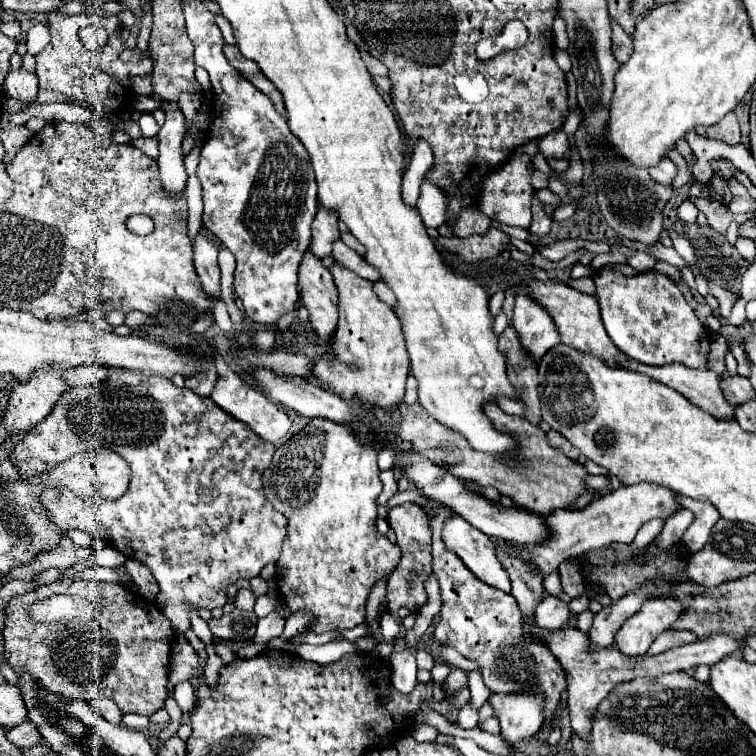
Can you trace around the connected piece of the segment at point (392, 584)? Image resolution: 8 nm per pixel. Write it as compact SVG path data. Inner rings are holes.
M400 504L390 510L388 514L388 524L396 532L398 546L402 550L400 564L388 578L388 594L386 594L386 604L390 604L390 612L396 612L400 606L406 606L408 610L416 612L424 602L428 602L428 594L424 594L424 582L428 574L432 574L432 554L430 554L430 542L432 542L432 532L428 526L428 516L424 510L416 504Z

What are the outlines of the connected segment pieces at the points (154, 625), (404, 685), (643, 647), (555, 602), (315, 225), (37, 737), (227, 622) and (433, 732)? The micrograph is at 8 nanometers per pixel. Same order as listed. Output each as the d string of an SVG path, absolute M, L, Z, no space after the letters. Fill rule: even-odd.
M58 580L48 586L40 586L24 596L14 596L6 606L6 626L4 626L4 650L6 660L16 670L28 672L42 688L64 700L92 700L110 698L118 708L128 714L152 716L164 706L168 696L168 674L170 674L170 644L174 638L174 628L168 618L158 610L156 602L108 582L92 580ZM52 594L60 594L62 610L60 624L36 624L26 618L26 608L32 602L44 600Z
M408 650L396 652L390 656L390 664L392 664L392 676L390 676L390 684L394 690L406 694L416 686L416 658L414 654L410 654Z
M654 598L644 602L644 606L632 614L616 634L616 646L626 656L638 656L648 650L648 646L666 632L682 614L680 600Z
M546 596L542 604L536 608L536 624L546 630L566 628L568 618L570 618L568 602L554 596Z
M320 208L312 222L312 244L310 250L316 256L330 256L332 244L338 240L338 216L330 210Z
M30 721L15 726L6 732L6 737L18 748L33 747L43 745L43 738L36 726Z
M234 608L230 614L224 614L222 618L212 618L208 626L216 640L246 642L246 640L252 640L256 632L256 622L258 622L258 616L254 612Z
M421 725L412 733L412 738L417 742L432 742L435 741L439 732L436 728L428 725Z

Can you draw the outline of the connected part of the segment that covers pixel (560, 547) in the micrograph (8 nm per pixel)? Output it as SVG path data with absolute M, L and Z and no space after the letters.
M640 482L634 486L622 486L600 500L588 504L584 510L554 510L546 522L550 528L552 538L546 544L538 546L524 546L526 556L534 560L534 566L540 568L544 574L550 574L560 566L570 556L582 556L588 554L590 550L604 548L612 542L624 542L630 544L638 532L638 528L654 518L666 520L674 512L680 510L678 504L678 494L674 490L668 490L666 486L660 484L648 484Z

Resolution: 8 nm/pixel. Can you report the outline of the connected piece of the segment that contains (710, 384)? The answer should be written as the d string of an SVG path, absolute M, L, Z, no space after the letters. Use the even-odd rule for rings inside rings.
M620 356L618 362L620 362L620 366L628 368L628 370L646 374L646 376L650 376L650 378L654 378L654 380L658 380L658 382L662 382L662 384L674 388L674 390L678 390L678 392L684 394L690 402L694 402L696 406L700 406L702 410L710 412L710 414L716 416L716 418L722 418L722 420L726 420L726 422L734 418L734 406L728 404L728 400L724 398L724 392L722 392L722 388L720 388L722 376L716 374L716 372L712 372L712 370L692 370L692 368L688 368L688 366L682 366L682 364L648 366L648 364L640 364L640 362L636 362L636 360L628 358L628 356Z

